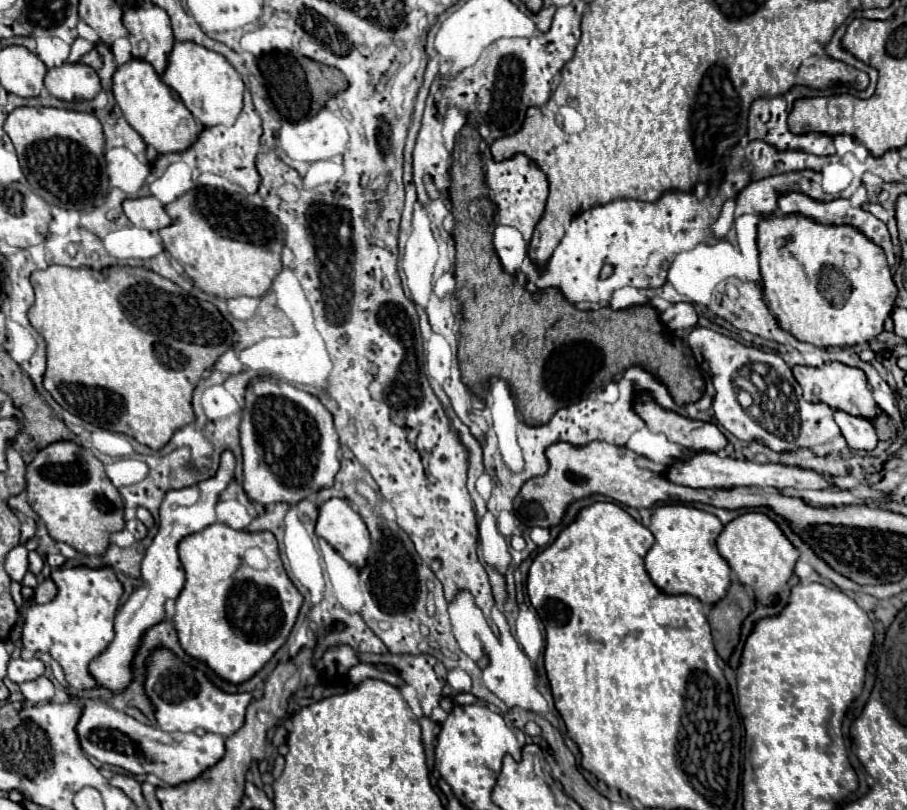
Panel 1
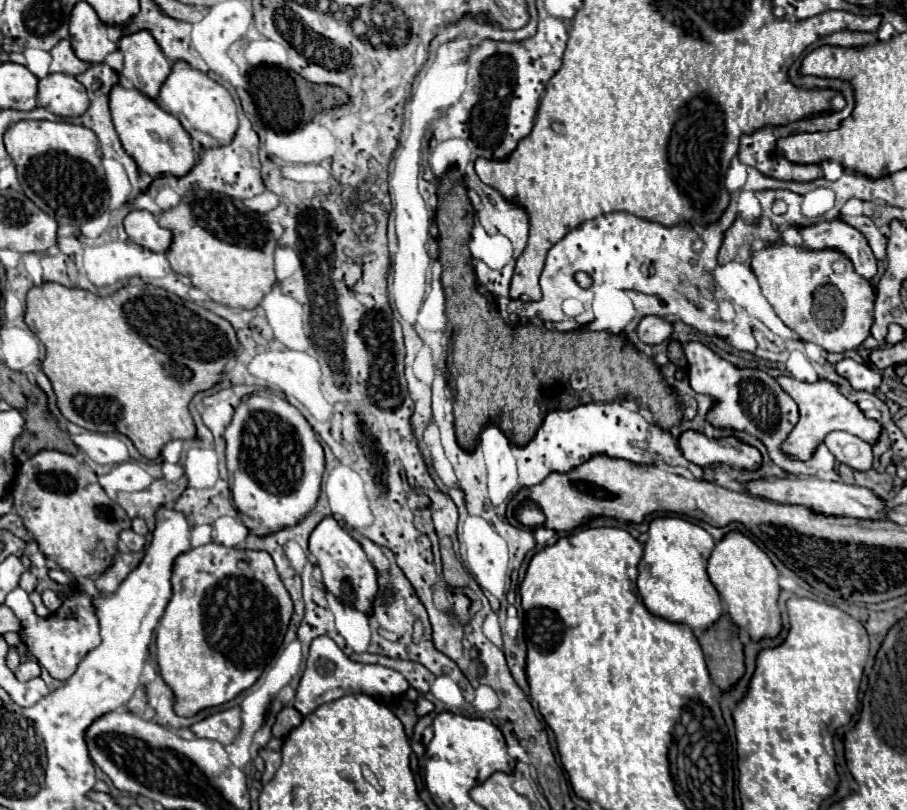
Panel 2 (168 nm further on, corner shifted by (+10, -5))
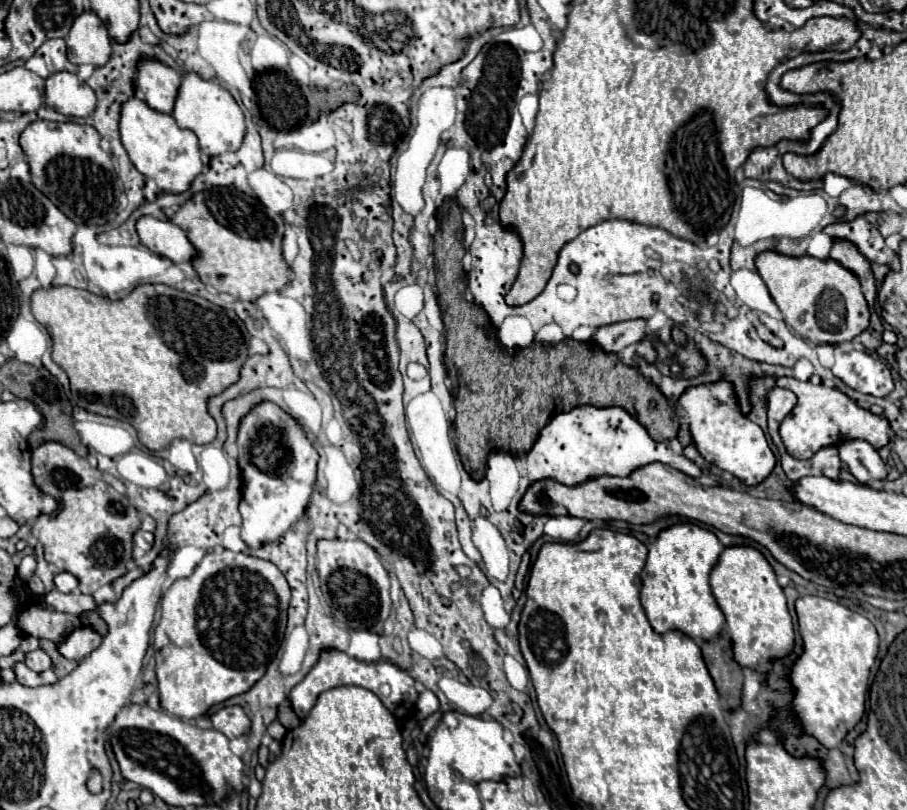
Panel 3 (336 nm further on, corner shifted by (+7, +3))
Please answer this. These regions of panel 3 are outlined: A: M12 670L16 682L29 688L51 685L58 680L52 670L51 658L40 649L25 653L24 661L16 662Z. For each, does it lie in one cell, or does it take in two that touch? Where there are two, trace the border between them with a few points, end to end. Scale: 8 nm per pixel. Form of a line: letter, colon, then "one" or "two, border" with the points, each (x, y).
A: two, border (24, 661), (34, 671), (51, 669)

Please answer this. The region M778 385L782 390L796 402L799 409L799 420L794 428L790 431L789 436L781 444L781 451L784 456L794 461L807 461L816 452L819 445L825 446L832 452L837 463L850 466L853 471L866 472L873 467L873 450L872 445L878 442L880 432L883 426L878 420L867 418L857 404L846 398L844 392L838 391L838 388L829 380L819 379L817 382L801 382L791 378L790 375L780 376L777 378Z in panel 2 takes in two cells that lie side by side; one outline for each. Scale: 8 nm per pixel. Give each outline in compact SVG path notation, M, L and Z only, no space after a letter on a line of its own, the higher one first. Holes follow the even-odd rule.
M790 375L777 378L778 385L796 402L799 409L799 420L790 431L789 436L781 444L784 456L794 461L807 461L816 452L816 448L823 444L826 435L833 431L843 431L853 434L867 444L876 444L883 431L883 426L878 420L867 418L857 404L846 398L844 392L829 380L819 379L817 382L801 382L791 378Z
M829 432L823 444L832 452L839 465L845 464L859 472L866 472L873 467L872 445L849 432Z

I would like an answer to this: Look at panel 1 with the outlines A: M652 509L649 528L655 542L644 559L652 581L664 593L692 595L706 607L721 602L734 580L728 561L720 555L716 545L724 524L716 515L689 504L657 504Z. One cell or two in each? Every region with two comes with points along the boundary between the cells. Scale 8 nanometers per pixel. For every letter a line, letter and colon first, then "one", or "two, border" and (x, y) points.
A: one

